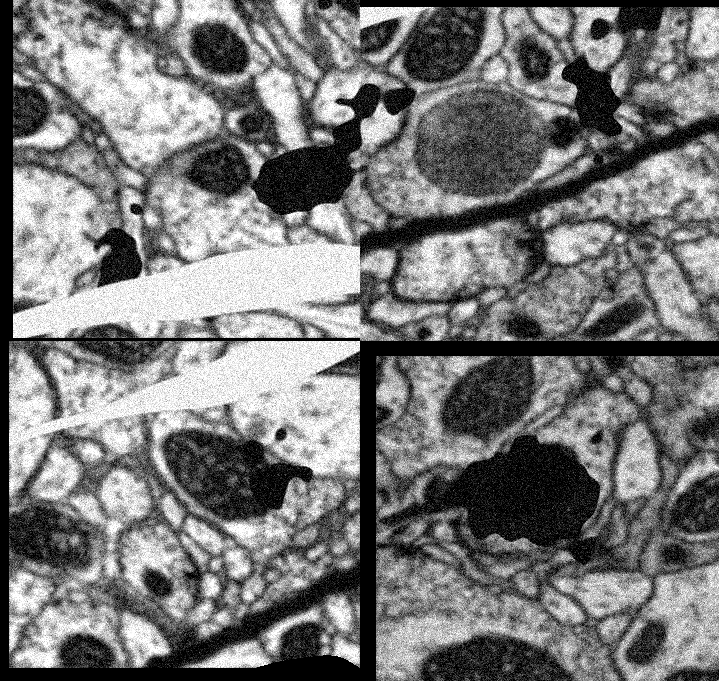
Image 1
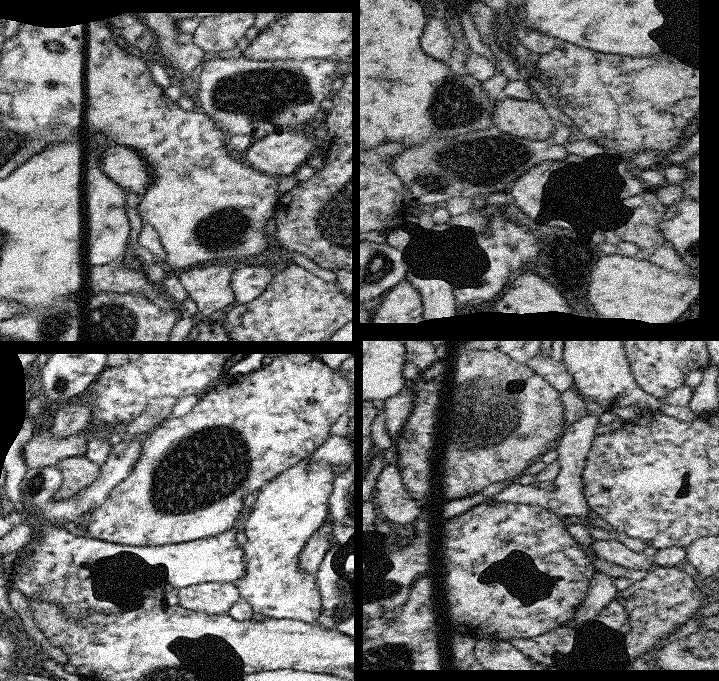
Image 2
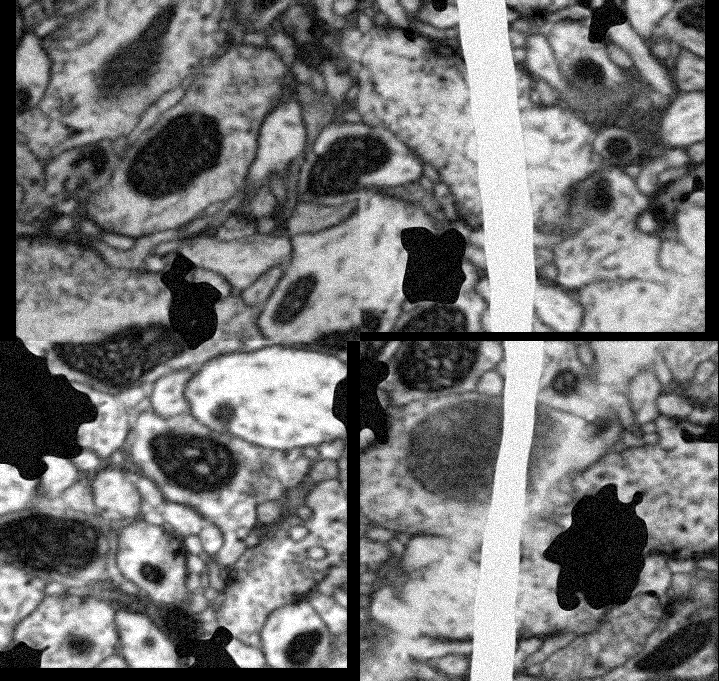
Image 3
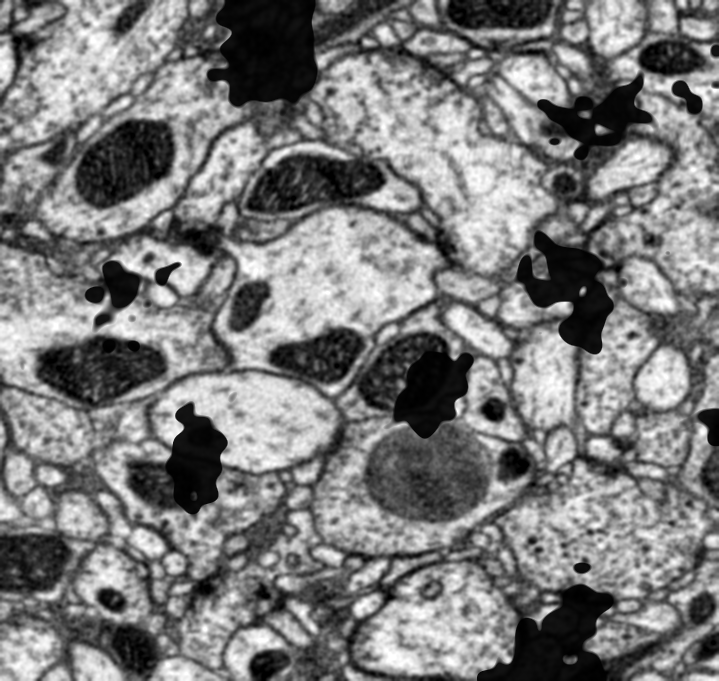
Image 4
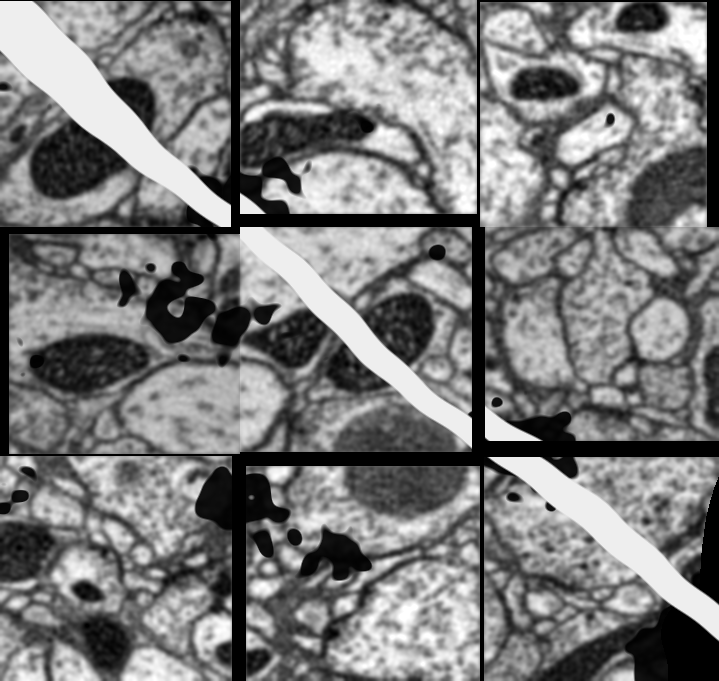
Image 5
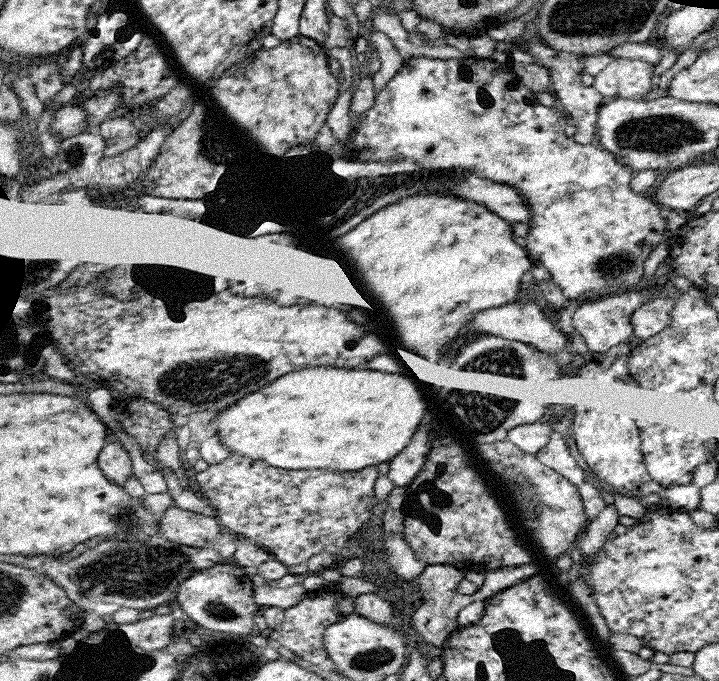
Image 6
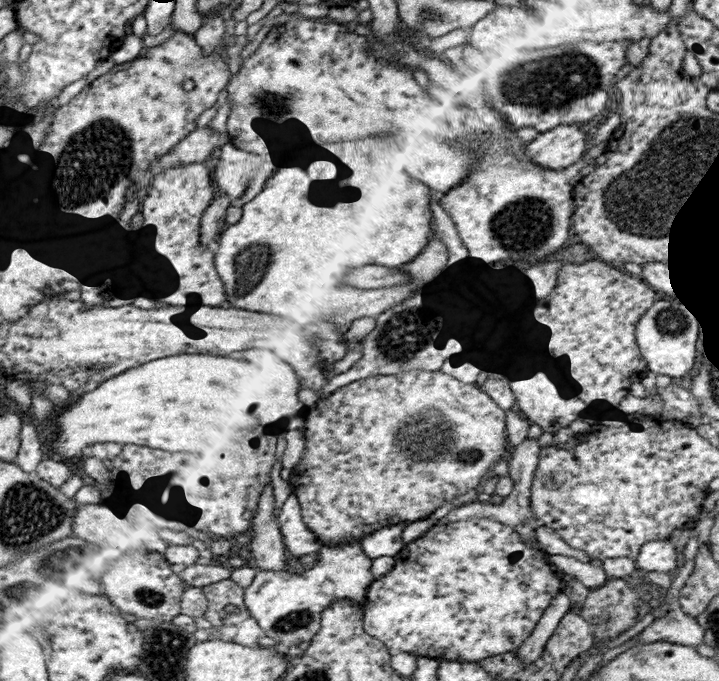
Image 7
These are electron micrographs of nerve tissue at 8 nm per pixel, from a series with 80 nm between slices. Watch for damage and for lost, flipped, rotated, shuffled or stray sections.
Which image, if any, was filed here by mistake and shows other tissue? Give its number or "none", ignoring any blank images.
none

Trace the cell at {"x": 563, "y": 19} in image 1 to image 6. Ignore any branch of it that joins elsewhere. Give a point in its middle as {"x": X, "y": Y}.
{"x": 529, "y": 323}

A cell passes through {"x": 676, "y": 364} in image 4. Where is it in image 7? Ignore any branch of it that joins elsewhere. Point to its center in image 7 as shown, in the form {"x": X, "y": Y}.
{"x": 666, "y": 333}

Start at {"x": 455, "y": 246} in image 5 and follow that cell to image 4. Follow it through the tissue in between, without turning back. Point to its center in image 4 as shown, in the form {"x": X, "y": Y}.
{"x": 468, "y": 287}

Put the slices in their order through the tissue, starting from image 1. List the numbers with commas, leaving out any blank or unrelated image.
1, 3, 4, 5, 6, 2, 7

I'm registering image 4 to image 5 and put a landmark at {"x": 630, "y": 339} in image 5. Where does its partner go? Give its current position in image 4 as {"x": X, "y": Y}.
{"x": 635, "y": 390}

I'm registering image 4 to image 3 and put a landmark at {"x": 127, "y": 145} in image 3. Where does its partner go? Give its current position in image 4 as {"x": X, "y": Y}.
{"x": 82, "y": 149}

